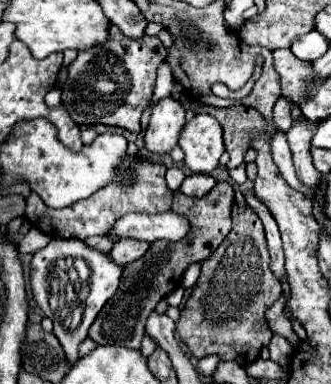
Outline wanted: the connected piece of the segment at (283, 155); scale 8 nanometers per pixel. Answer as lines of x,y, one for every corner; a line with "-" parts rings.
273,133
273,135
271,135
271,153
273,153
273,161
277,163
281,175
285,177
285,181
287,181
293,189
297,189
297,191
301,191
303,195
311,197
311,193
299,183
299,179
297,179
297,175
295,175
293,157
291,157
291,149
289,149
289,145
287,145
285,133

